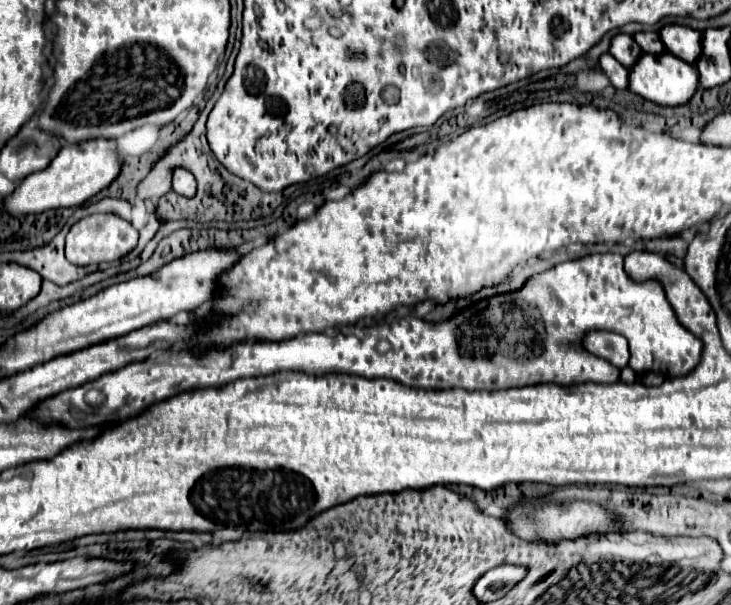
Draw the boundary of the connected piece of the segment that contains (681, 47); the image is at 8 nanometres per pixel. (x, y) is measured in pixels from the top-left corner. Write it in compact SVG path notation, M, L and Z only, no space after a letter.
M666 25L660 31L662 43L666 45L666 51L674 53L678 59L686 61L686 63L694 63L700 57L700 39L702 33L686 27L686 25Z

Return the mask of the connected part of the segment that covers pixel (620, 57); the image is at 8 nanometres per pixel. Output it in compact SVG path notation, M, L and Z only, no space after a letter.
M618 33L612 37L610 43L610 53L616 57L616 61L620 61L626 69L630 69L634 65L634 61L640 57L642 49L638 47L638 43L632 39L632 35L626 33Z

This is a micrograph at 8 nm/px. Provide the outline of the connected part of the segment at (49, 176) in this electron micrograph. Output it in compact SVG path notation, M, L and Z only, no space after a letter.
M90 139L76 145L66 145L42 171L36 171L22 179L22 183L4 197L4 211L10 215L30 215L42 213L56 207L82 205L86 199L96 195L100 189L108 187L120 173L120 163L116 155L114 141Z

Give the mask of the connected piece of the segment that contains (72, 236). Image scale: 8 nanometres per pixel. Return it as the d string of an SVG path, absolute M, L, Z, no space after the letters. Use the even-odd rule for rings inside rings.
M94 213L78 223L74 223L66 235L66 259L74 265L92 265L92 263L110 263L124 257L138 243L138 231L130 221L114 213ZM84 249L84 255L82 255ZM84 257L84 261L82 261Z

